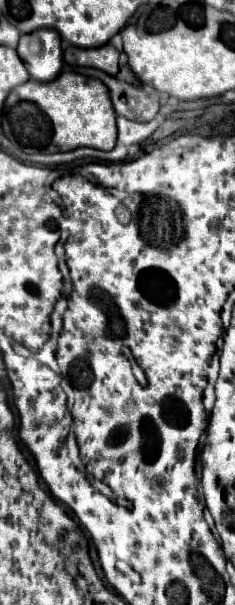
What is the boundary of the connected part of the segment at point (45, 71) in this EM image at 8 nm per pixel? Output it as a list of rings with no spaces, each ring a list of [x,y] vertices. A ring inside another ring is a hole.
[[[37,29],[29,35],[23,35],[19,41],[19,57],[23,59],[29,75],[35,81],[53,81],[63,69],[63,49],[61,37],[53,29]],[[37,41],[39,53],[31,53],[29,45]]]

